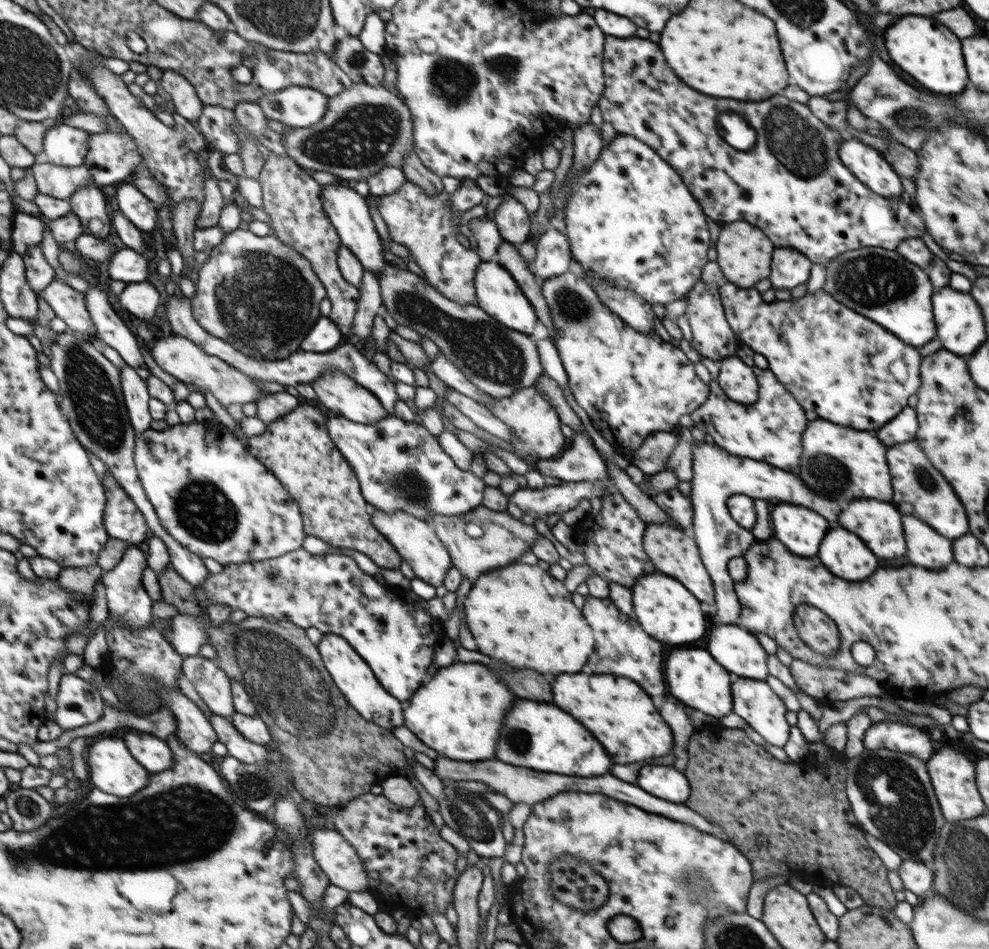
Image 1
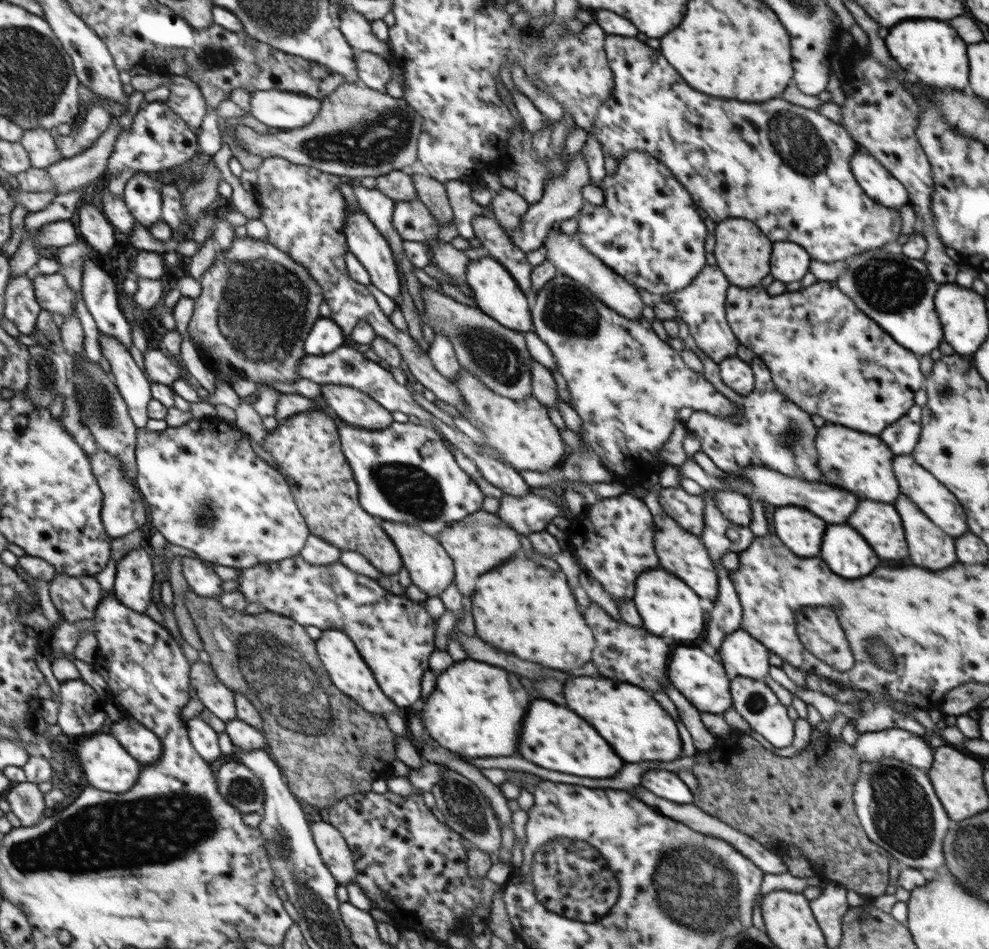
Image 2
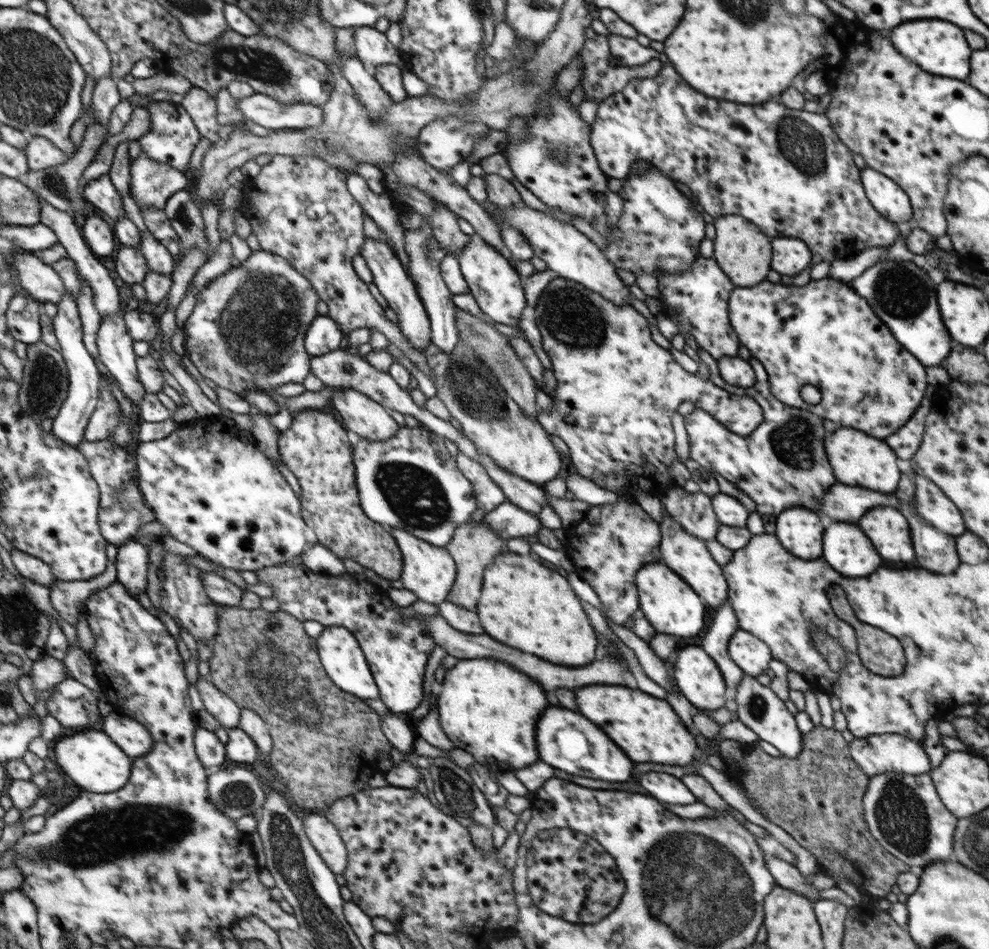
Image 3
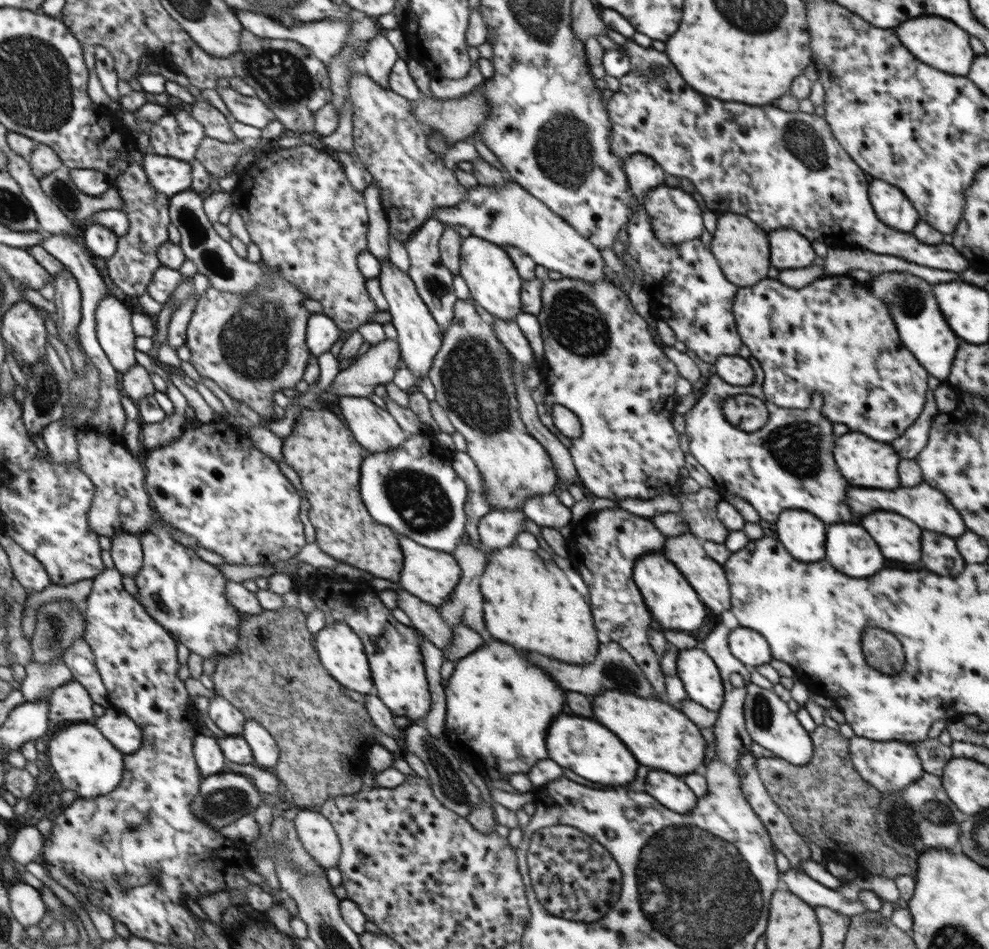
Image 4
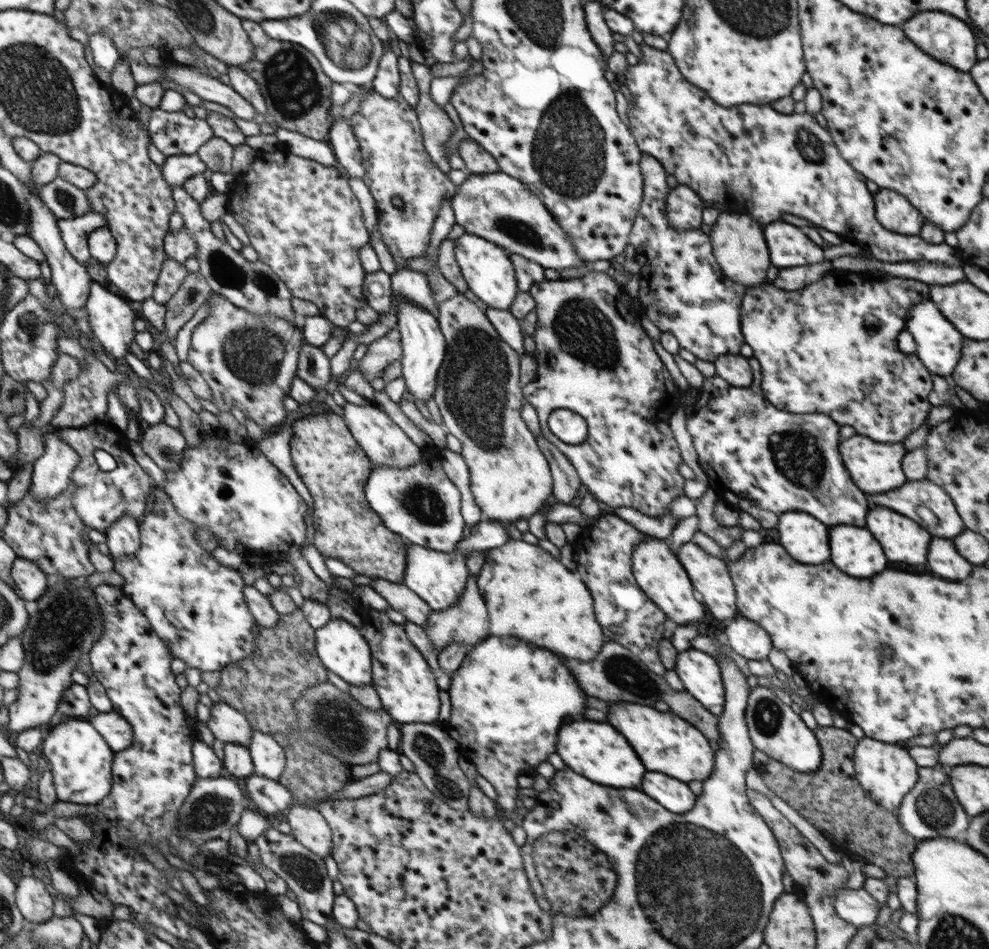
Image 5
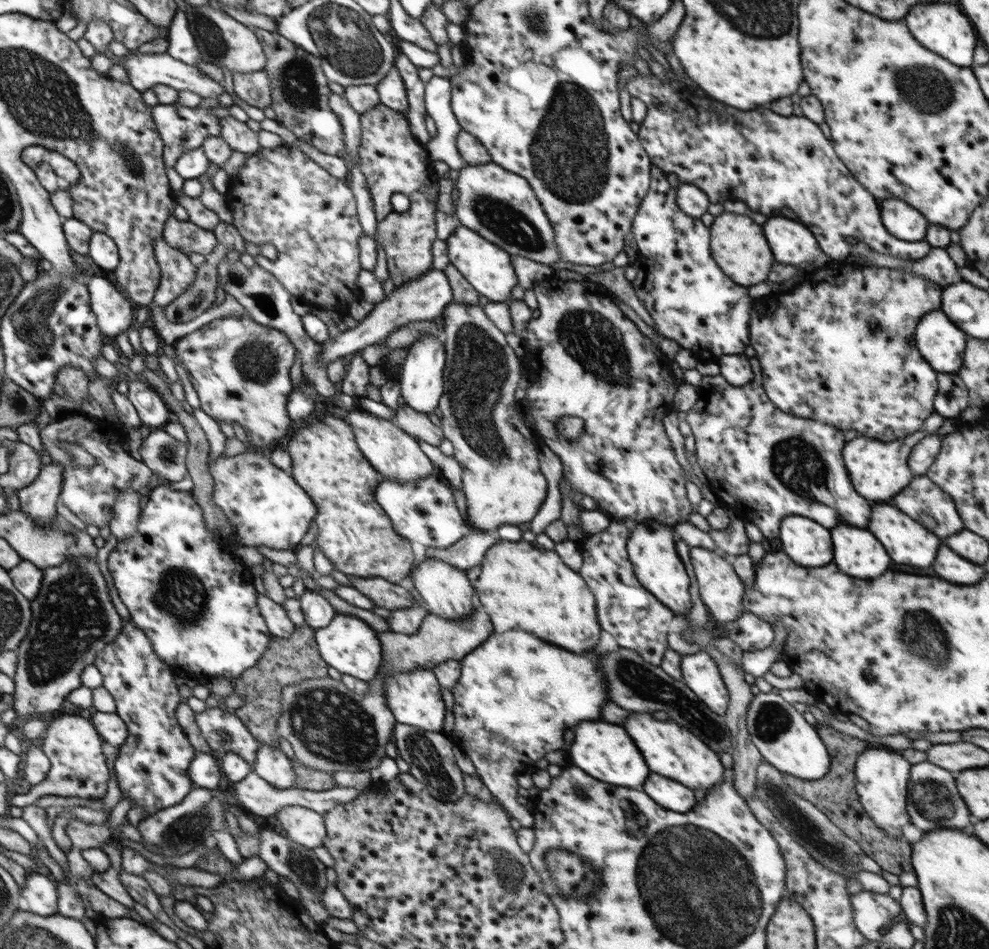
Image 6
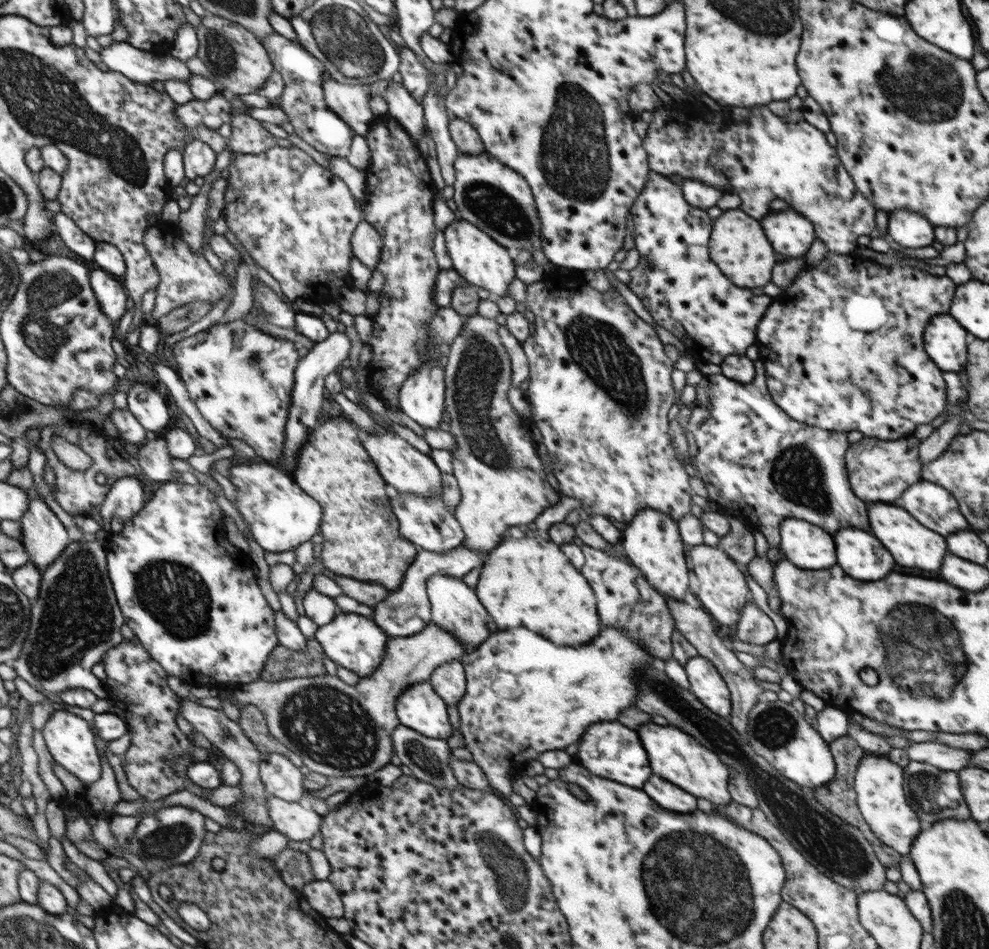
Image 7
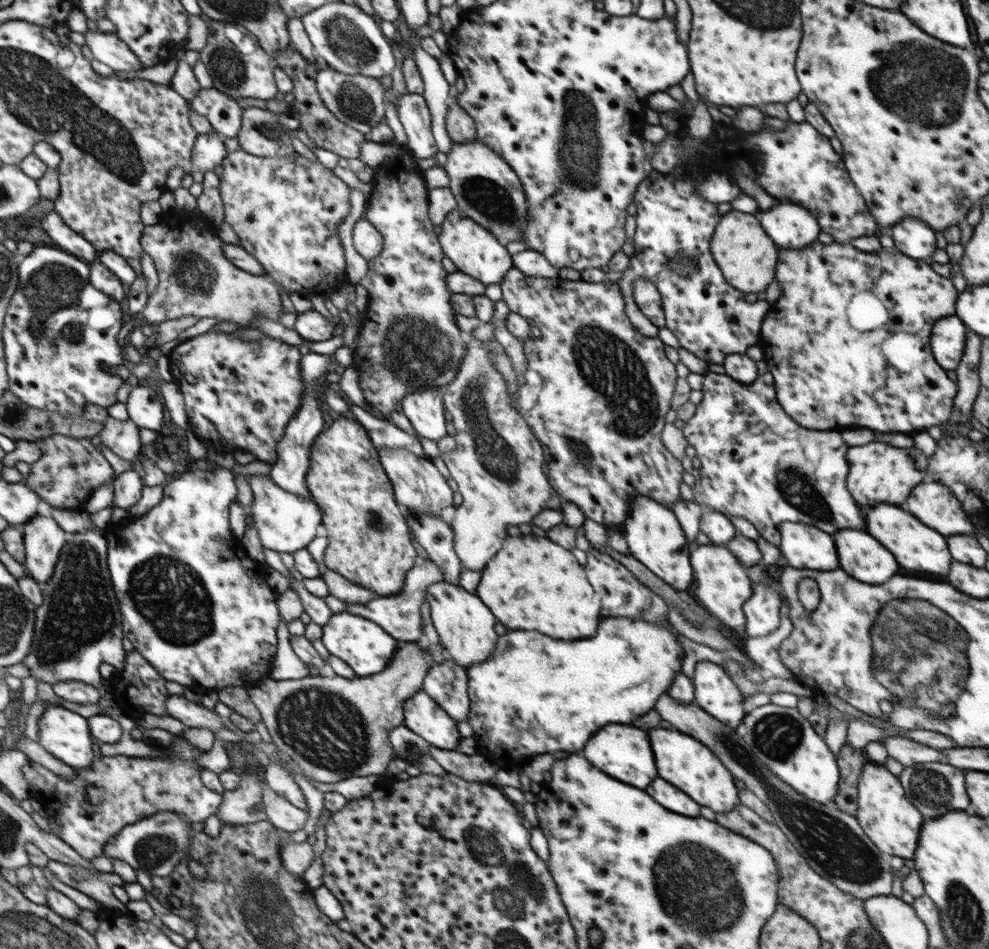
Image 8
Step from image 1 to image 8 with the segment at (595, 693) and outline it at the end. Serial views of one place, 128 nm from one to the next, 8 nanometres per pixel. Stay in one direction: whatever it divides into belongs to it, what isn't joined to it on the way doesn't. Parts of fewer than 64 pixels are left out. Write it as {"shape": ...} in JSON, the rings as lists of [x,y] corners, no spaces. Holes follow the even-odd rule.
{"shape":[[[656,728],[650,730],[650,744],[658,766],[658,776],[686,792],[694,802],[711,808],[715,813],[732,810],[740,803],[739,789],[734,783],[732,773],[702,742],[688,734]]]}

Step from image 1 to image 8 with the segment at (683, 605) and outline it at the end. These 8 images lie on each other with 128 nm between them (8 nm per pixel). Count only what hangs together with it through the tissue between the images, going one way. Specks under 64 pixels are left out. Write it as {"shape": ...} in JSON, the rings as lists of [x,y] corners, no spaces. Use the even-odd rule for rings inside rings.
{"shape":[[[642,495],[633,496],[629,500],[623,529],[623,535],[632,556],[642,562],[648,570],[665,580],[673,589],[685,592],[686,588],[694,582],[694,569],[690,562],[693,546],[686,538],[672,509],[667,509],[666,506],[658,504],[651,498]]]}

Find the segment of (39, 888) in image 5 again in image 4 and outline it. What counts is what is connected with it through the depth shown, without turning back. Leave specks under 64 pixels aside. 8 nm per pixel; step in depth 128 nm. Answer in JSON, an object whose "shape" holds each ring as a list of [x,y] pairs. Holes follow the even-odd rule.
{"shape":[[[15,881],[10,887],[9,906],[13,915],[23,927],[38,925],[46,906],[43,906],[41,892],[24,881]]]}

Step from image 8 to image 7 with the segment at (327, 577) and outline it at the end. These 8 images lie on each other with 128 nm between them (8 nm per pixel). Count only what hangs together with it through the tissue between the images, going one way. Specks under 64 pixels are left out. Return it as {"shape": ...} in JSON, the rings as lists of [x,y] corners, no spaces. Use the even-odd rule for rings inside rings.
{"shape":[[[344,575],[334,576],[336,584],[342,589],[343,594],[350,596],[366,606],[375,607],[382,599],[389,597],[392,590],[377,582],[362,582],[356,578],[350,578]]]}

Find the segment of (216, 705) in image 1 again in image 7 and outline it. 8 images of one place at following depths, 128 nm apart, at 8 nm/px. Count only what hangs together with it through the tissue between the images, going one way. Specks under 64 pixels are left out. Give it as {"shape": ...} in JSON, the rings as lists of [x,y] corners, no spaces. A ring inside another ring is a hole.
{"shape":[[[184,699],[181,705],[181,714],[190,724],[197,730],[202,732],[204,736],[212,743],[213,750],[218,753],[221,759],[228,759],[238,767],[241,779],[237,786],[245,791],[243,799],[232,805],[238,815],[243,816],[247,821],[262,826],[269,826],[270,830],[274,830],[273,820],[269,817],[265,800],[267,798],[267,790],[260,776],[260,755],[257,745],[245,734],[240,723],[232,721],[226,717],[224,711],[213,709],[206,706],[200,706],[190,700]]]}

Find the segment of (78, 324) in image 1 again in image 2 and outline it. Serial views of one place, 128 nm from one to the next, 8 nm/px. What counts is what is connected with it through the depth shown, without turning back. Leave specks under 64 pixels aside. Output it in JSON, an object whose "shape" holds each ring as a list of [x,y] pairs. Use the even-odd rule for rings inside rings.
{"shape":[[[33,273],[31,278],[36,288],[37,301],[44,310],[57,312],[63,317],[75,314],[75,294],[77,286],[68,286],[64,276],[54,273],[38,276]]]}

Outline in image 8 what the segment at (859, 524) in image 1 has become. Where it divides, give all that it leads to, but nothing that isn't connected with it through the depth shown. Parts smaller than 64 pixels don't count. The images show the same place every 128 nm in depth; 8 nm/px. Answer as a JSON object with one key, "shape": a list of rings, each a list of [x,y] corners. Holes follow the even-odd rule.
{"shape":[[[876,506],[868,512],[868,532],[880,544],[884,544],[896,558],[896,562],[908,570],[920,570],[928,574],[948,574],[952,556],[948,552],[946,540],[936,530],[930,530],[912,514],[900,510],[898,506]]]}

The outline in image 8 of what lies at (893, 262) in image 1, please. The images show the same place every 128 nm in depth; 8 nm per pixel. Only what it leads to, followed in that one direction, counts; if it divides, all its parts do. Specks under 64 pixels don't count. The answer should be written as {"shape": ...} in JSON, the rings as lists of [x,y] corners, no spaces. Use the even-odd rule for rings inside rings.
{"shape":[[[958,315],[941,318],[931,332],[931,349],[936,362],[946,370],[955,370],[965,351],[966,325]]]}

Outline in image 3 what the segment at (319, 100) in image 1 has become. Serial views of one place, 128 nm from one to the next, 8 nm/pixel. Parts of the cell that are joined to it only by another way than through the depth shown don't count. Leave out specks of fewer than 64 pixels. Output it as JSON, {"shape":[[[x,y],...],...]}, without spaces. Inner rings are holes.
{"shape":[[[254,93],[237,100],[237,107],[245,120],[264,126],[269,131],[290,130],[320,126],[323,110],[312,103],[282,104],[266,94]]]}

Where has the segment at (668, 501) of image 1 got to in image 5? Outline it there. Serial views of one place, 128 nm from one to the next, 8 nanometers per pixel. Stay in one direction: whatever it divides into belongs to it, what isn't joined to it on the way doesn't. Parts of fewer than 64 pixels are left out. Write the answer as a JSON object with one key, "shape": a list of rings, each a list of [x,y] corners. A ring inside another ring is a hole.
{"shape":[[[709,488],[702,497],[695,500],[697,516],[700,519],[699,531],[715,540],[725,550],[733,545],[733,542],[741,540],[742,528],[738,526],[720,526],[713,517],[714,507],[720,502],[720,497]]]}

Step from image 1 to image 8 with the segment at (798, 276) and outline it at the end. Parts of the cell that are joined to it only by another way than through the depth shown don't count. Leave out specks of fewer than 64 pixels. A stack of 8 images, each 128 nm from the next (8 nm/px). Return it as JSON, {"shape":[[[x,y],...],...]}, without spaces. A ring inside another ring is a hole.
{"shape":[[[777,201],[769,210],[757,214],[762,228],[778,246],[801,249],[820,236],[818,221],[806,208],[788,201]]]}

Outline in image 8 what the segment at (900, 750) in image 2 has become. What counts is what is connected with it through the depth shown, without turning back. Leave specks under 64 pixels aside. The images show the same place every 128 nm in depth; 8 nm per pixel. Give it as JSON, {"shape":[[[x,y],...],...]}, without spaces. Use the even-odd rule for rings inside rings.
{"shape":[[[883,761],[867,762],[858,781],[856,816],[866,836],[887,856],[913,858],[924,818],[910,802],[899,777],[890,773]]]}

